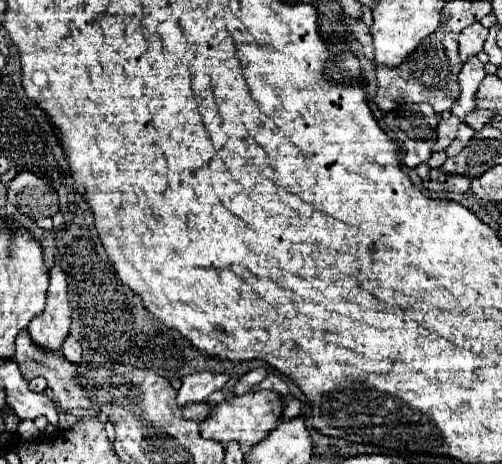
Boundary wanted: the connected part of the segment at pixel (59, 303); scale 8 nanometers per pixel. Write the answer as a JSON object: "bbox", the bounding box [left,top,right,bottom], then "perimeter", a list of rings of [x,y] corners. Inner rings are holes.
{"bbox":[27,263,71,349],"perimeter":[[[53,263],[45,309],[41,315],[31,319],[27,331],[39,347],[59,349],[69,333],[69,325],[71,325],[71,307],[69,307],[67,277],[61,265]]]}

